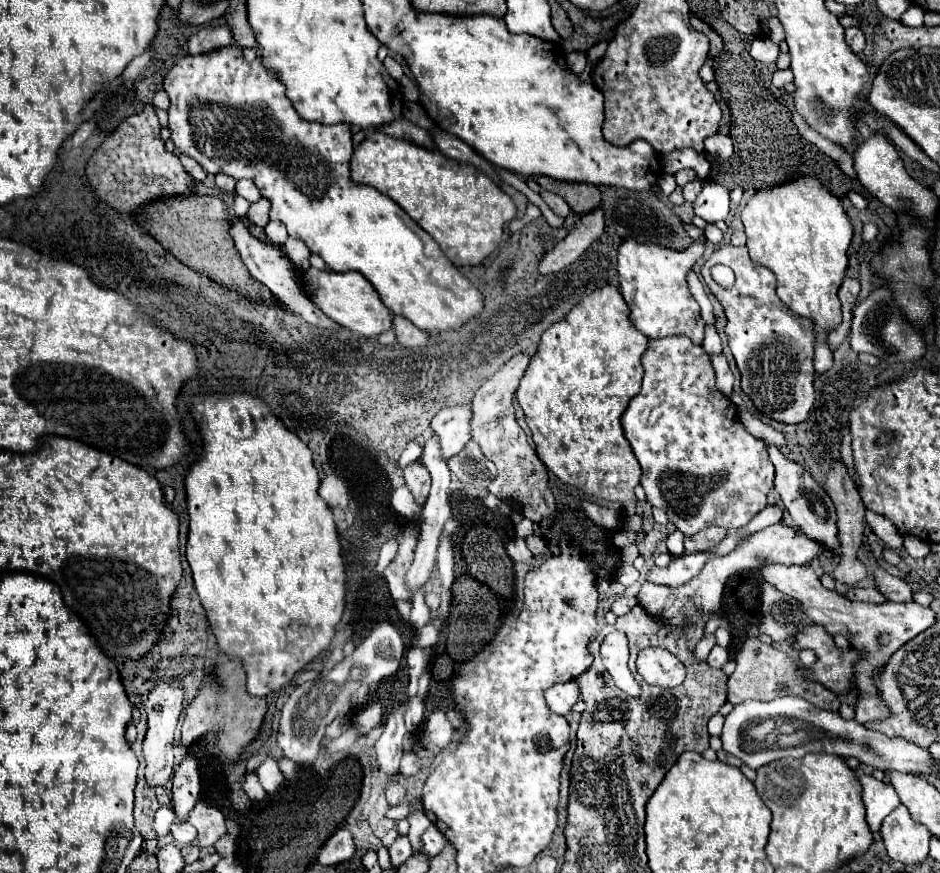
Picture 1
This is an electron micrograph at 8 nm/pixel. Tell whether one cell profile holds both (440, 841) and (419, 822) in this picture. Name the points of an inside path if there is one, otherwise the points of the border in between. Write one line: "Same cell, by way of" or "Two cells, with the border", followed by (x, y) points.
Two cells, with the border (421, 848), (422, 834), (424, 834), (424, 832), (432, 824)

